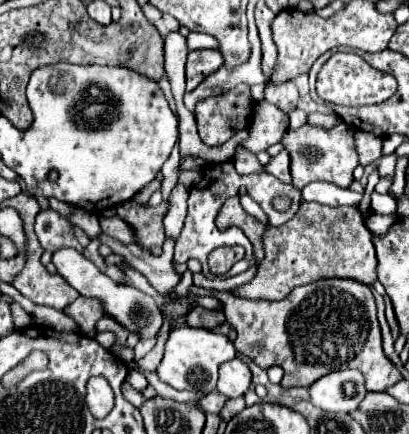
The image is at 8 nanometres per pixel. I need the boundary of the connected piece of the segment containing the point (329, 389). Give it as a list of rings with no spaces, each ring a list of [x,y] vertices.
[[[341,369],[321,377],[317,383],[309,387],[313,405],[323,411],[333,413],[349,413],[359,407],[363,397],[367,395],[365,377],[357,369]]]

